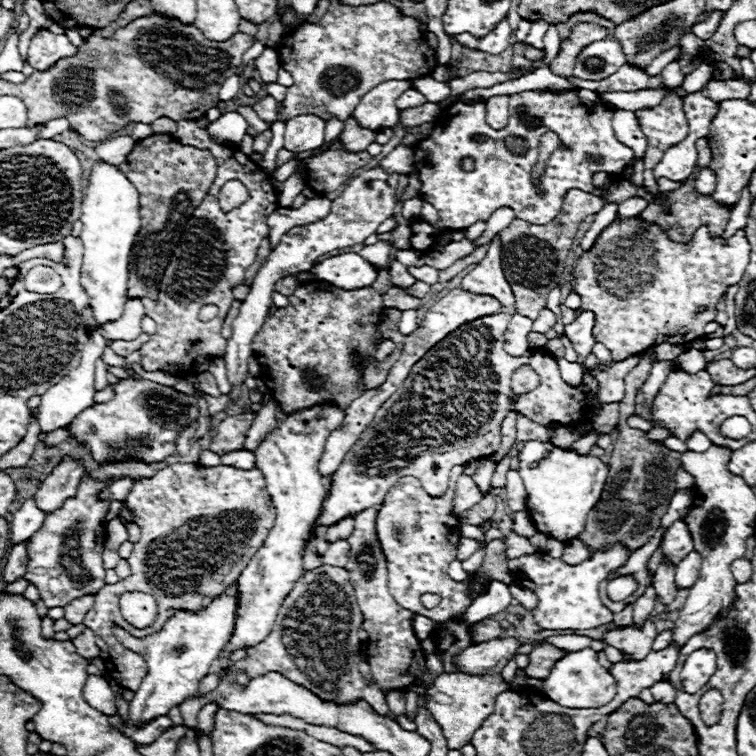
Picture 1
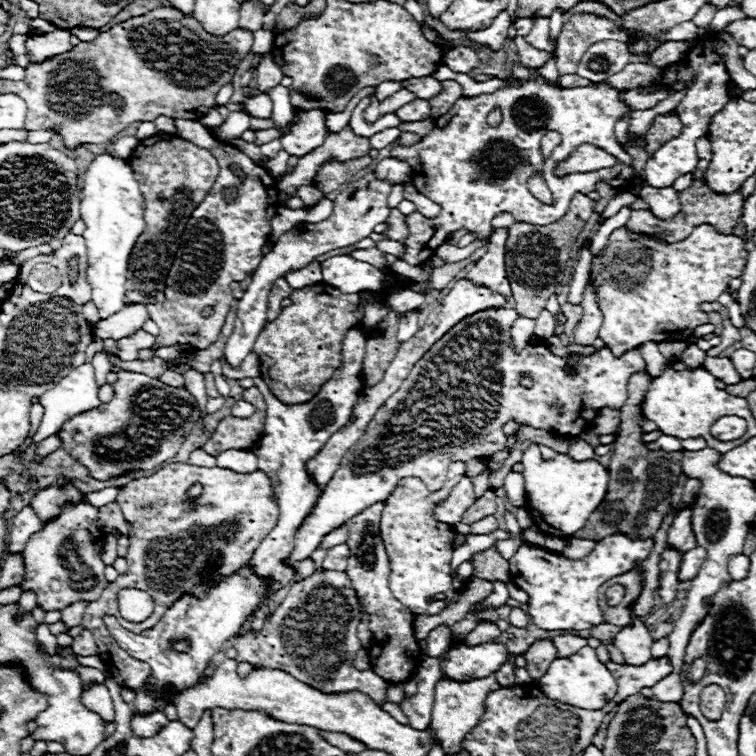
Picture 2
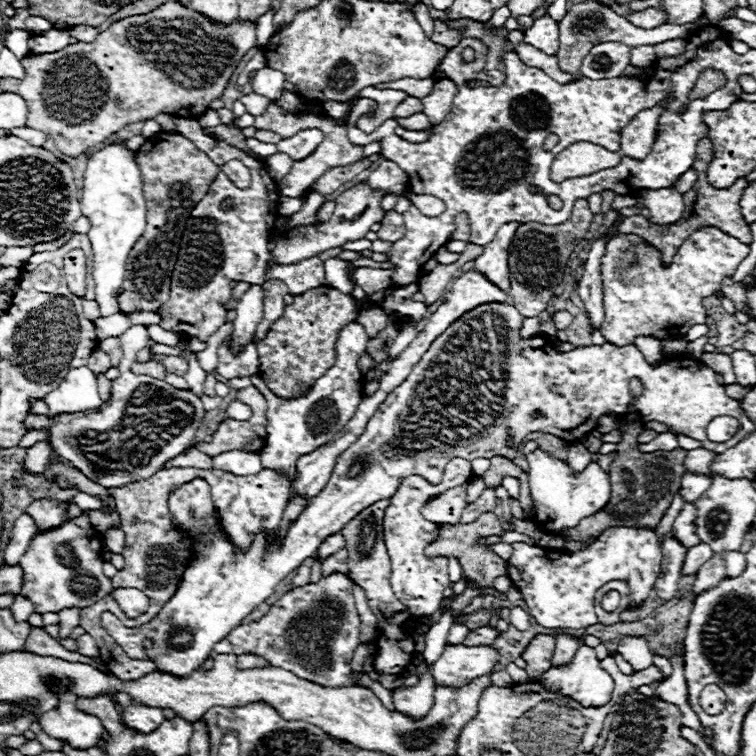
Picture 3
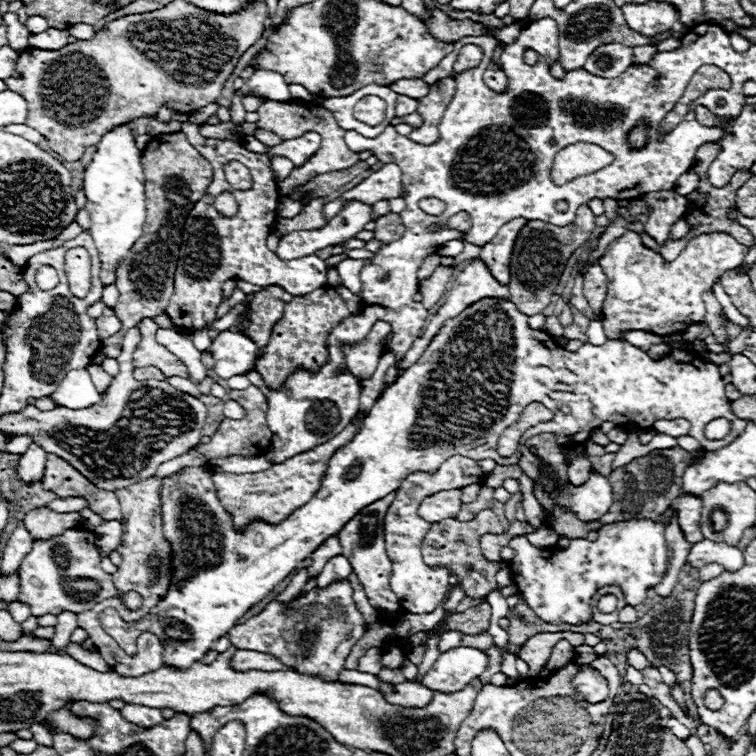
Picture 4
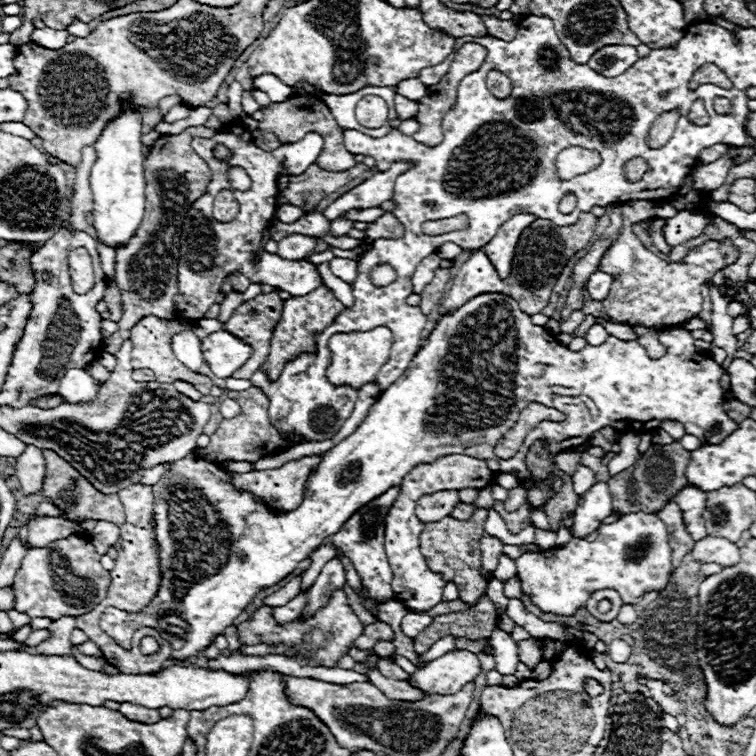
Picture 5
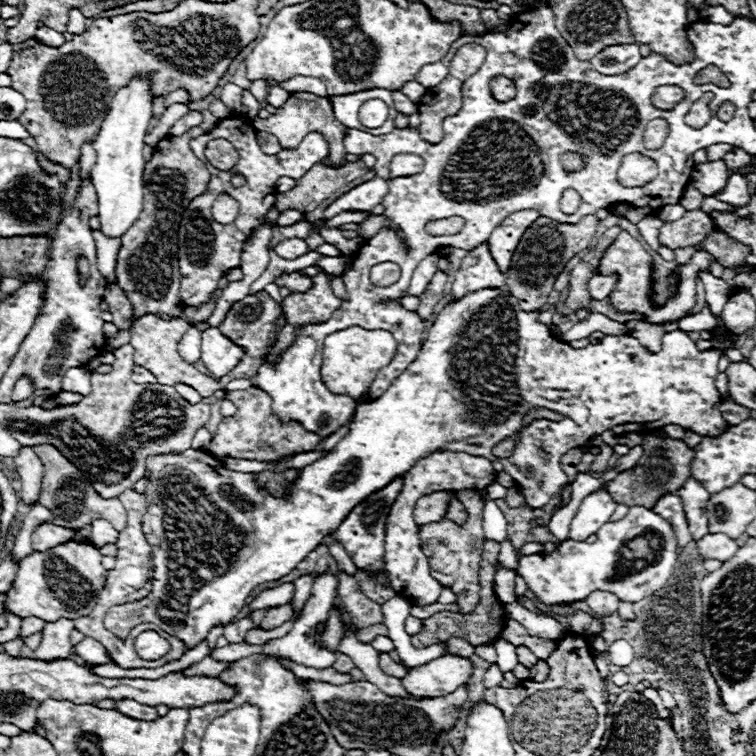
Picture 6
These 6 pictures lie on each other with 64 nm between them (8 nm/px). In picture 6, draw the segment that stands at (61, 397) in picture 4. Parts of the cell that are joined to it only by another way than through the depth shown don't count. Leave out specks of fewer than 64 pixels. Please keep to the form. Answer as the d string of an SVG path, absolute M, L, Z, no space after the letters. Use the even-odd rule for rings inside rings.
M72 368L72 370L68 370L64 374L64 378L62 378L62 390L64 392L74 392L74 394L88 396L88 392L92 392L90 372L86 372L84 368Z

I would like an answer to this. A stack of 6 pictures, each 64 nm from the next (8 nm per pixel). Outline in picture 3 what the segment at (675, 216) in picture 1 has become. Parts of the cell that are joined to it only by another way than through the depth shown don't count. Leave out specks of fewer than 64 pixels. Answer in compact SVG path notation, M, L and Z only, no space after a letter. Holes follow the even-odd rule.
M700 176L700 178L696 180L696 184L682 196L682 198L684 198L684 204L686 204L684 214L682 214L682 218L680 218L678 222L674 222L670 228L662 228L662 226L658 226L658 224L652 224L652 222L650 222L648 218L644 218L642 214L636 214L636 216L626 218L616 232L626 232L626 234L638 234L638 236L642 236L642 238L648 240L652 246L656 246L656 248L660 248L660 250L664 252L664 260L668 260L668 258L674 256L676 246L682 244L684 238L686 238L688 234L692 234L692 230L698 230L698 228L704 228L704 226L719 228L724 233L734 236L742 243L749 245L752 241L751 230L740 211L740 198L742 198L742 192L744 192L746 186L748 186L748 182L746 182L746 178L742 178L742 180L738 180L738 182L736 182L732 188L728 188L728 190L716 190L716 188L712 188L712 186L706 182L704 176Z

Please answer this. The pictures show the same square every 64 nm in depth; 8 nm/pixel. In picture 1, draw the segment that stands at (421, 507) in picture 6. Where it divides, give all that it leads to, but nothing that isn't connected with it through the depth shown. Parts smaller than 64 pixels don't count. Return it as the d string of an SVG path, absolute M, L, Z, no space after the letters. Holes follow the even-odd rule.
M462 474L460 480L458 480L458 486L456 486L456 496L454 496L454 508L456 508L456 514L460 516L464 510L476 506L482 498L484 498L484 494L478 490L476 482L472 480L472 476Z

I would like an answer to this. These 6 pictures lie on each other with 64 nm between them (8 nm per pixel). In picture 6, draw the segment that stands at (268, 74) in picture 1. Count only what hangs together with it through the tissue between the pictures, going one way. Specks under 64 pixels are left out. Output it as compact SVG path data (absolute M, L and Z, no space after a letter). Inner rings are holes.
M268 86L268 102L270 102L274 108L282 106L284 100L288 100L288 96L290 96L290 92L284 90L284 88L280 88L280 86Z

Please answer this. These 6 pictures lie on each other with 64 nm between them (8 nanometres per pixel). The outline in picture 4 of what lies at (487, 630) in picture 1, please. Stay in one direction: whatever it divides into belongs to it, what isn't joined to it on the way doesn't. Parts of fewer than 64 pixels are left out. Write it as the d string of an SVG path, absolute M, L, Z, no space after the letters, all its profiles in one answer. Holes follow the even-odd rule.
M482 632L476 636L464 636L462 638L462 646L470 646L470 648L478 648L478 650L488 650L494 644L490 632Z

